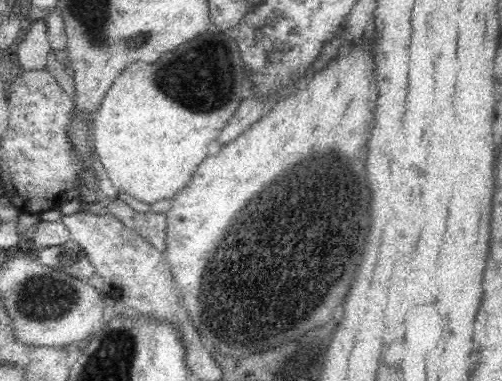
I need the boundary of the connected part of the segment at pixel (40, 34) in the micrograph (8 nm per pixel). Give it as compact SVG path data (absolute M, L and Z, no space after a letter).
M45 19L35 20L26 36L16 43L20 66L29 71L45 69L49 55L49 39Z

